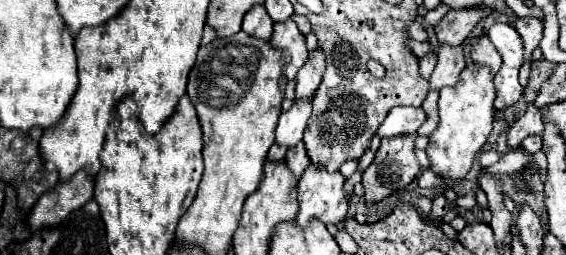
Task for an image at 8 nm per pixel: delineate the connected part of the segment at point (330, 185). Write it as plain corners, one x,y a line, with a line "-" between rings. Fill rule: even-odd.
309,165
303,173
303,177
299,179
299,213
297,213
297,223
301,227
305,227
311,217
321,219
325,225
329,223
341,223
347,217
347,209
349,209
349,195
343,191
345,179
341,173
327,173
327,169
323,169
321,165

